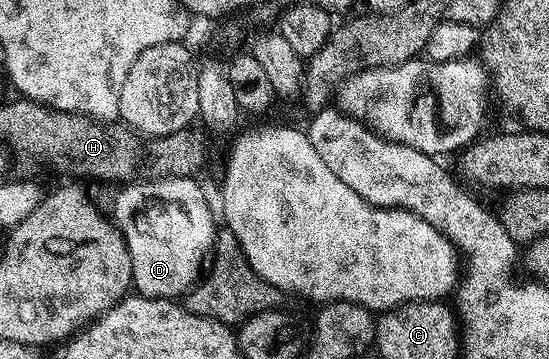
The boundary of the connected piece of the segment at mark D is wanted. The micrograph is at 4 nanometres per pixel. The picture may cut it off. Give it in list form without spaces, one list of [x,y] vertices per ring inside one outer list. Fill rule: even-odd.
[[[182,175],[136,181],[126,184],[116,197],[114,222],[127,244],[131,282],[138,294],[175,301],[186,296],[200,278],[205,260],[215,246],[215,231],[211,227],[211,211],[195,181]]]

